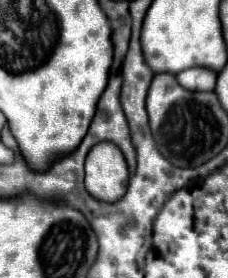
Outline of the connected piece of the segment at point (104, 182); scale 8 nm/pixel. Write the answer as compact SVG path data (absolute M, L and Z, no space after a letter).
M98 143L86 157L86 191L104 203L116 203L128 187L128 167L114 143Z

